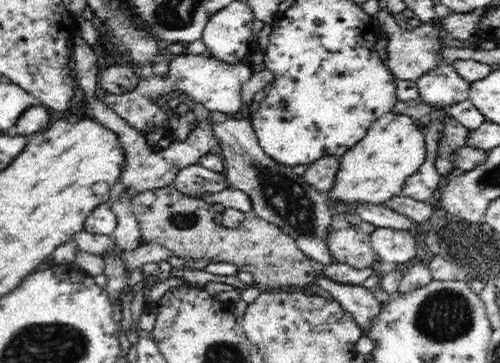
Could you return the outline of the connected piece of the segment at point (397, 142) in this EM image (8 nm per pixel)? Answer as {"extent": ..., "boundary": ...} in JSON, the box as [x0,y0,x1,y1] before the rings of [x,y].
{"extent":[325,112,425,214],"boundary":[[[388,112],[379,117],[367,129],[366,135],[359,142],[356,142],[355,146],[349,148],[343,156],[339,157],[335,187],[325,194],[333,212],[340,214],[354,214],[354,210],[359,205],[383,205],[390,198],[402,194],[405,182],[419,170],[423,162],[425,162],[425,134],[423,134],[423,129],[419,127],[419,123],[415,123],[415,119],[411,116]]]}

